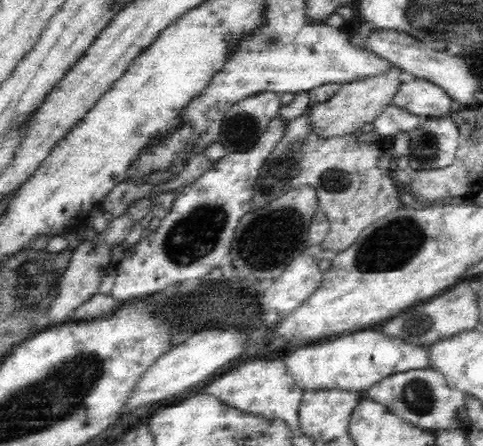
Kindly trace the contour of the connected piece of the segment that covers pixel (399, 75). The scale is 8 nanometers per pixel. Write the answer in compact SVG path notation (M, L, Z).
M388 60L386 68L345 82L331 99L313 106L311 118L315 120L315 130L319 134L354 132L358 127L362 127L365 123L373 121L375 117L381 115L385 107L394 102L399 89L411 79L415 79L415 75L405 71L405 68L399 64Z

